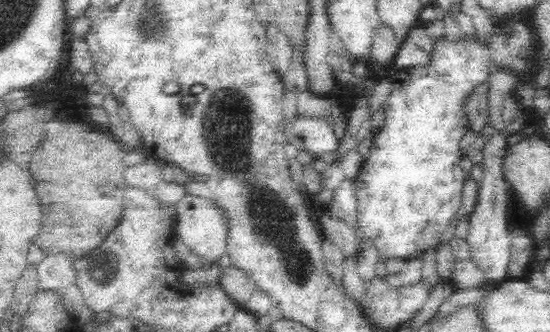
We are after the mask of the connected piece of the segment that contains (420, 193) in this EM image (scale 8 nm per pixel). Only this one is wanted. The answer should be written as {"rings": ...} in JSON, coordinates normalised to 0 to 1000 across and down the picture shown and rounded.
{"rings":[[[949,51],[925,63],[918,84],[902,81],[887,133],[849,111],[833,130],[816,130],[805,117],[793,127],[791,163],[778,202],[740,214],[720,208],[713,226],[716,247],[696,328],[698,373],[680,398],[669,473],[642,542],[647,623],[644,666],[635,684],[644,705],[649,774],[653,756],[673,741],[680,747],[684,789],[698,789],[713,774],[731,774],[736,783],[767,777],[778,747],[795,735],[796,717],[815,690],[836,630],[840,599],[845,512],[838,500],[842,467],[836,422],[851,392],[849,367],[840,349],[840,286],[858,274],[862,256],[887,241],[893,193],[904,190],[920,217],[940,229],[964,214],[960,166],[967,154],[967,102]]]}

